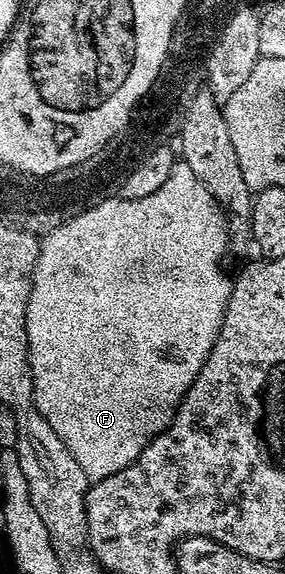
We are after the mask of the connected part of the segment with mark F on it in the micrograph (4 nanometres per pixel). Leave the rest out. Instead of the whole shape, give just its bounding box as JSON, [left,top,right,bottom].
[25,177,233,483]

